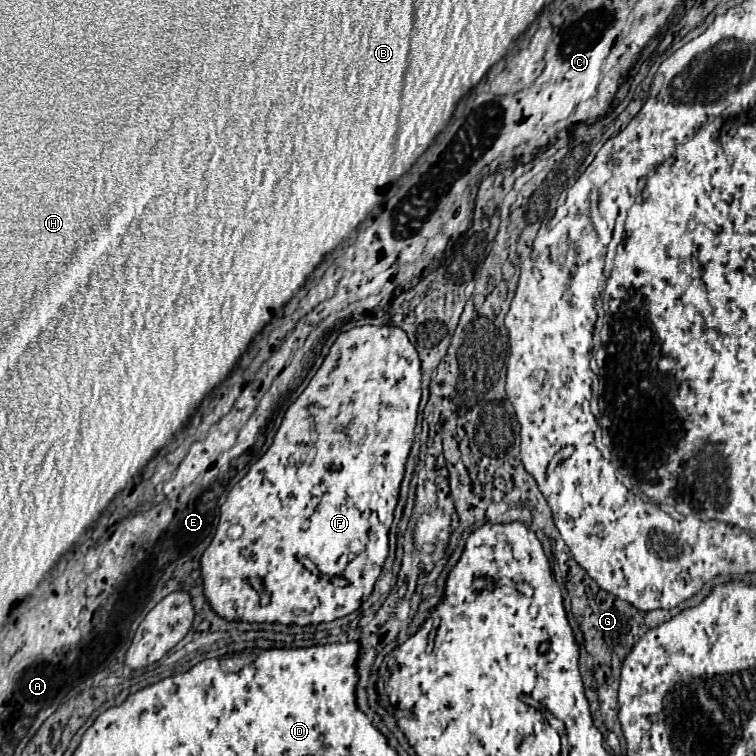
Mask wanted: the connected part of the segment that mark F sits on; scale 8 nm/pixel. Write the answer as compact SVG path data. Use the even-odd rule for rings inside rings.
M363 325L363 327L353 327L347 333L341 333L337 341L333 343L329 355L325 357L321 369L315 373L311 379L309 387L299 395L299 399L287 409L283 423L275 435L273 445L269 451L249 469L249 473L229 491L227 501L221 507L221 519L217 525L217 533L205 553L201 555L201 573L205 579L205 599L209 601L211 609L227 619L227 621L245 621L245 623L281 623L281 625L319 625L319 623L329 623L333 619L341 619L353 611L360 608L365 597L371 595L377 577L379 577L383 563L387 559L387 533L393 521L393 511L397 505L399 497L399 485L403 479L405 471L405 461L415 437L415 421L417 421L417 407L421 401L421 365L419 365L419 355L415 347L409 343L407 335L403 329L395 325L385 325L385 327L375 327L375 325ZM215 543L225 543L225 545L235 545L243 547L241 559L227 559L227 555L219 555L215 551ZM257 577L269 591L269 605L261 607L259 605L259 595L257 591L249 585L247 579Z

